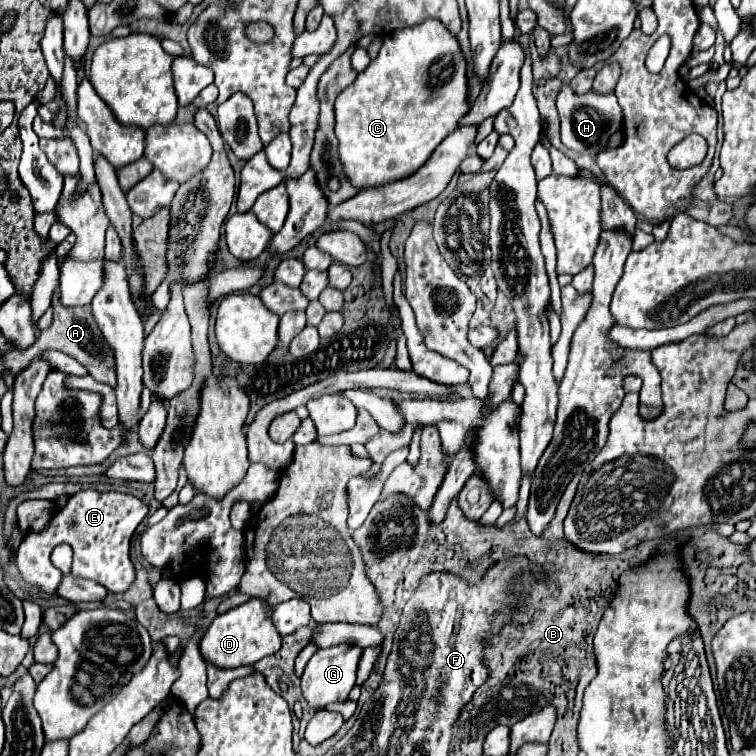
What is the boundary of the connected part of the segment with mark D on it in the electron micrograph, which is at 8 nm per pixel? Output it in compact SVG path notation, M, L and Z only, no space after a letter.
M252 598L250 602L216 616L200 642L202 658L216 668L228 670L228 668L256 664L260 658L278 652L280 634L276 632L274 624L270 620L270 614L272 614L272 608L268 608L260 598Z

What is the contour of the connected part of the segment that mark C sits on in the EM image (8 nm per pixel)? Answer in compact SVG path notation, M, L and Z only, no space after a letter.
M426 20L424 24L412 26L412 28L400 28L398 32L390 32L384 36L382 48L378 52L378 56L368 64L368 68L364 72L358 74L358 78L354 80L352 86L348 86L338 98L336 98L336 138L338 138L338 156L342 162L342 170L346 174L346 178L350 180L350 184L356 190L366 190L366 188L376 188L376 186L384 186L390 182L398 182L402 178L412 176L414 172L418 172L428 158L432 156L432 152L438 148L438 144L458 126L458 120L468 112L468 100L466 100L466 62L464 56L460 52L460 46L456 42L456 36L450 34L438 20Z

